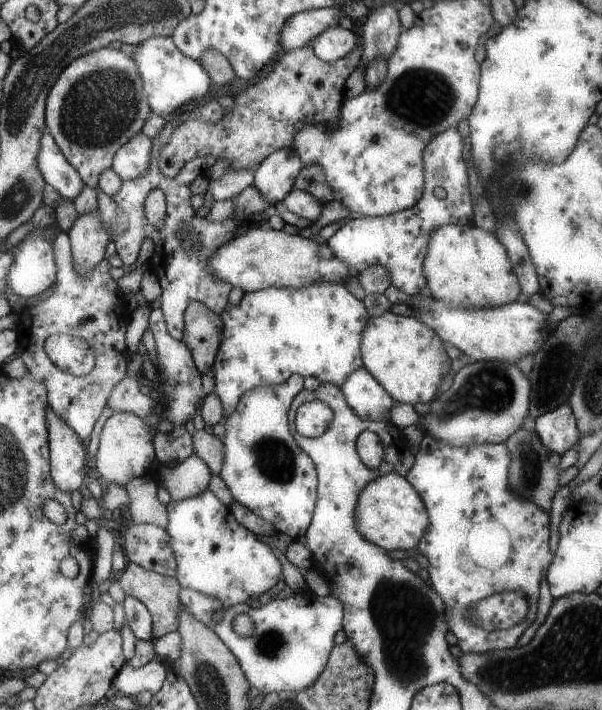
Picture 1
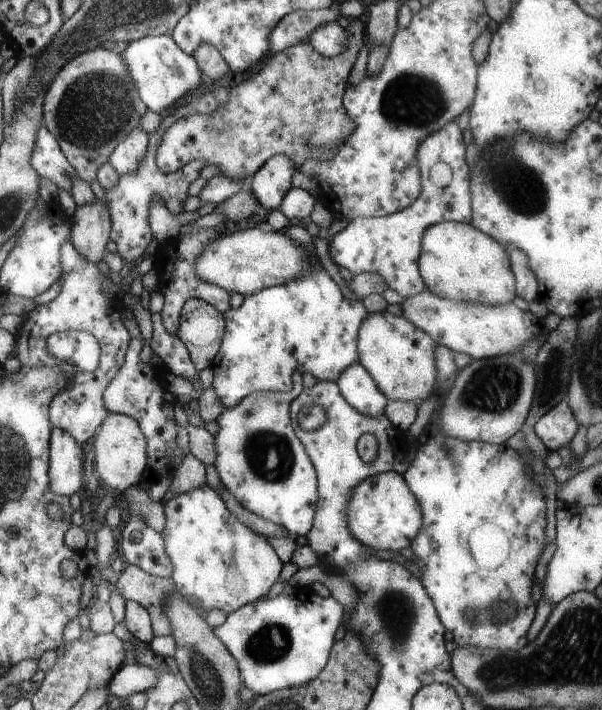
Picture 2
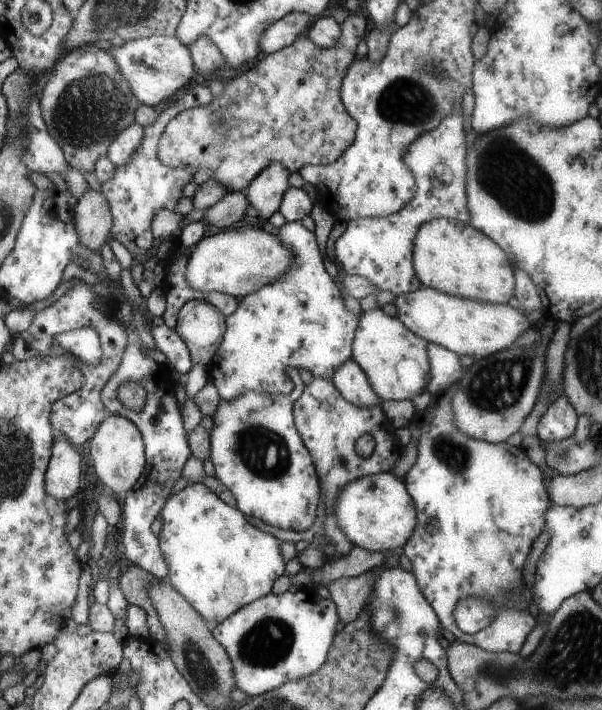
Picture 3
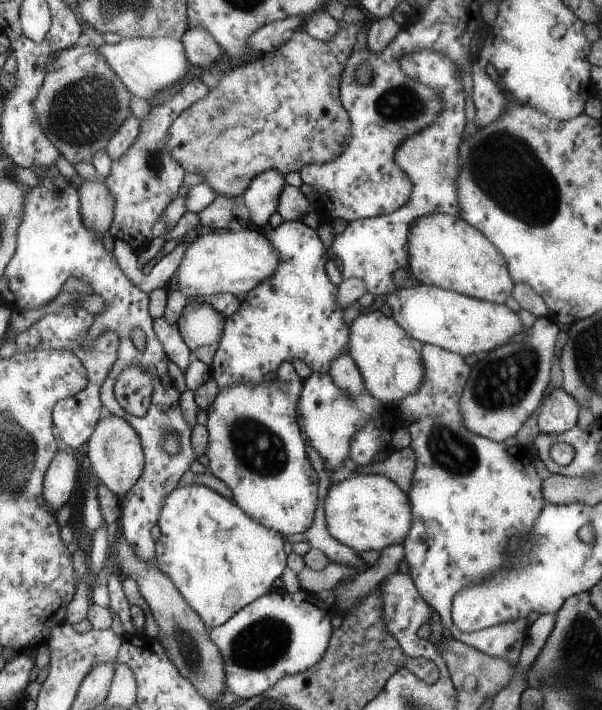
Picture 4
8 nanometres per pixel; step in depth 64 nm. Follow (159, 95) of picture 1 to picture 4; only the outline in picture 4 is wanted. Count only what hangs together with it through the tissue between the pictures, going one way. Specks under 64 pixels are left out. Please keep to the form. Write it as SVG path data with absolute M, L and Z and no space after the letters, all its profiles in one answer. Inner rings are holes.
M131 38L121 40L119 44L103 44L101 54L113 66L113 70L121 76L121 80L129 86L129 90L143 100L153 98L165 88L171 88L185 74L189 74L191 60L187 56L187 46L177 38Z

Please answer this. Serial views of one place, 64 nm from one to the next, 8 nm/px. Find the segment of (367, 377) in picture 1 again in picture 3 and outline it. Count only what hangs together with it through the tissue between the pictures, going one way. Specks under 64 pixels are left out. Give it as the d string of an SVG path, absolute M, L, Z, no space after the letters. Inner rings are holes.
M353 358L343 362L335 370L331 380L337 386L337 390L343 394L343 398L359 408L375 408L375 406L381 406L383 402L381 398L377 398L365 372L359 368L359 364Z

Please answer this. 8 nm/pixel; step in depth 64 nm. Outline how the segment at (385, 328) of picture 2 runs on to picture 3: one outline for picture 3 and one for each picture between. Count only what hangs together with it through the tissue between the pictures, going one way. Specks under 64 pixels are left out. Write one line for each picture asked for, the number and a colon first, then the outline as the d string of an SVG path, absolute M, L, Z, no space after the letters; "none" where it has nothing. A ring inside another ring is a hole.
3: M381 308L361 312L359 326L353 338L353 360L365 372L373 392L383 402L403 402L417 398L429 384L431 364L427 354L427 340L413 334L399 318L385 316Z

